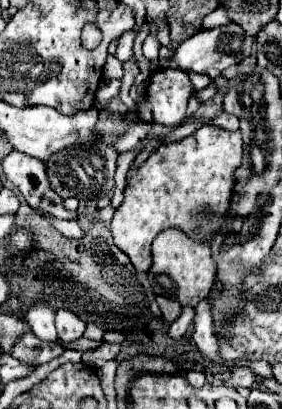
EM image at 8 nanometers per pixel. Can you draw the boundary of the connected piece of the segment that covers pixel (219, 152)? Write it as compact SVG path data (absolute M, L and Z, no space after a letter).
M204 125L182 141L162 143L138 171L130 171L124 203L112 219L112 237L138 271L150 269L150 245L164 229L180 229L188 237L210 245L218 219L228 215L230 193L234 193L234 169L242 163L242 153L240 131Z

